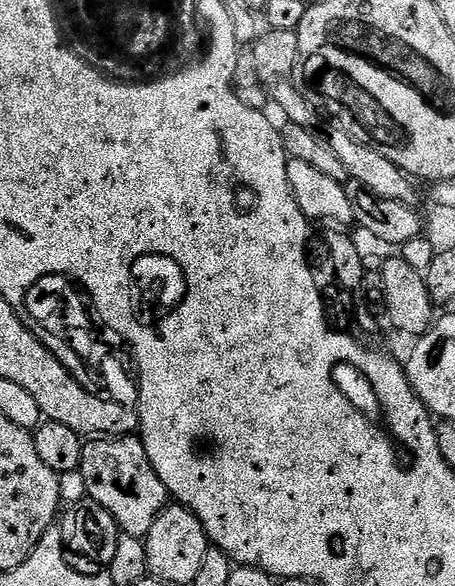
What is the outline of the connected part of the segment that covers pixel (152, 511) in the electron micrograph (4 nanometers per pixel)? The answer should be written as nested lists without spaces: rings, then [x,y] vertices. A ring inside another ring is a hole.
[[[135,434],[96,437],[85,442],[80,472],[86,481],[87,498],[98,501],[114,517],[125,535],[147,537],[160,512],[170,503],[170,492],[150,465],[148,450]]]

